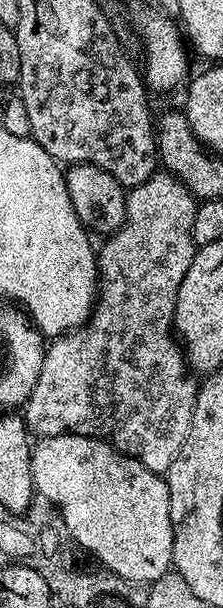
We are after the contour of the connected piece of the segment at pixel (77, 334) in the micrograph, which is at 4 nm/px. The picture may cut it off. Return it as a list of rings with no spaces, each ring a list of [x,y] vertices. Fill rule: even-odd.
[[[157,171],[150,179],[146,179],[140,185],[131,186],[126,193],[126,215],[119,229],[107,238],[104,246],[98,249],[98,292],[96,303],[92,307],[92,314],[88,322],[77,329],[71,329],[61,337],[51,338],[50,344],[44,351],[42,371],[38,375],[38,383],[34,383],[34,391],[30,391],[27,401],[22,406],[22,416],[29,434],[37,438],[53,437],[63,433],[77,433],[83,437],[98,437],[102,441],[113,445],[119,453],[125,453],[127,457],[138,459],[150,471],[164,475],[167,474],[170,463],[178,455],[182,443],[186,443],[186,435],[190,431],[190,419],[194,415],[194,403],[196,402],[197,378],[190,368],[181,342],[174,336],[174,311],[178,299],[178,287],[182,287],[182,279],[186,279],[186,271],[190,271],[194,242],[192,239],[192,220],[196,214],[197,198],[187,189],[177,177],[173,177],[167,171]]]

